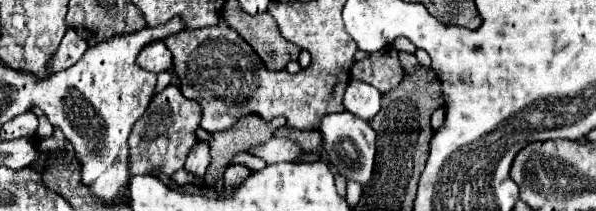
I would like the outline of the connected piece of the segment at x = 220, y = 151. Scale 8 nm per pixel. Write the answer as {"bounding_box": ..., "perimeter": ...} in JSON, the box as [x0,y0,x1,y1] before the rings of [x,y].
{"bounding_box":[205,116,285,188],"perimeter":[[[241,116],[231,128],[211,134],[211,164],[205,172],[205,182],[213,188],[227,170],[229,160],[251,148],[253,144],[261,144],[261,140],[269,140],[277,128],[285,124],[285,116],[277,116],[275,120],[263,120],[261,116]]]}

